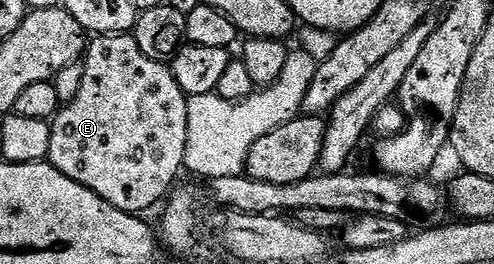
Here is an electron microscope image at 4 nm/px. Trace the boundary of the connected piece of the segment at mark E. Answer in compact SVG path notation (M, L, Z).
M130 33L105 34L90 39L85 51L81 88L51 122L47 158L69 180L77 180L101 200L126 214L142 215L142 210L164 201L172 193L179 170L184 169L187 139L187 99L177 84L170 65L155 62L141 52Z

